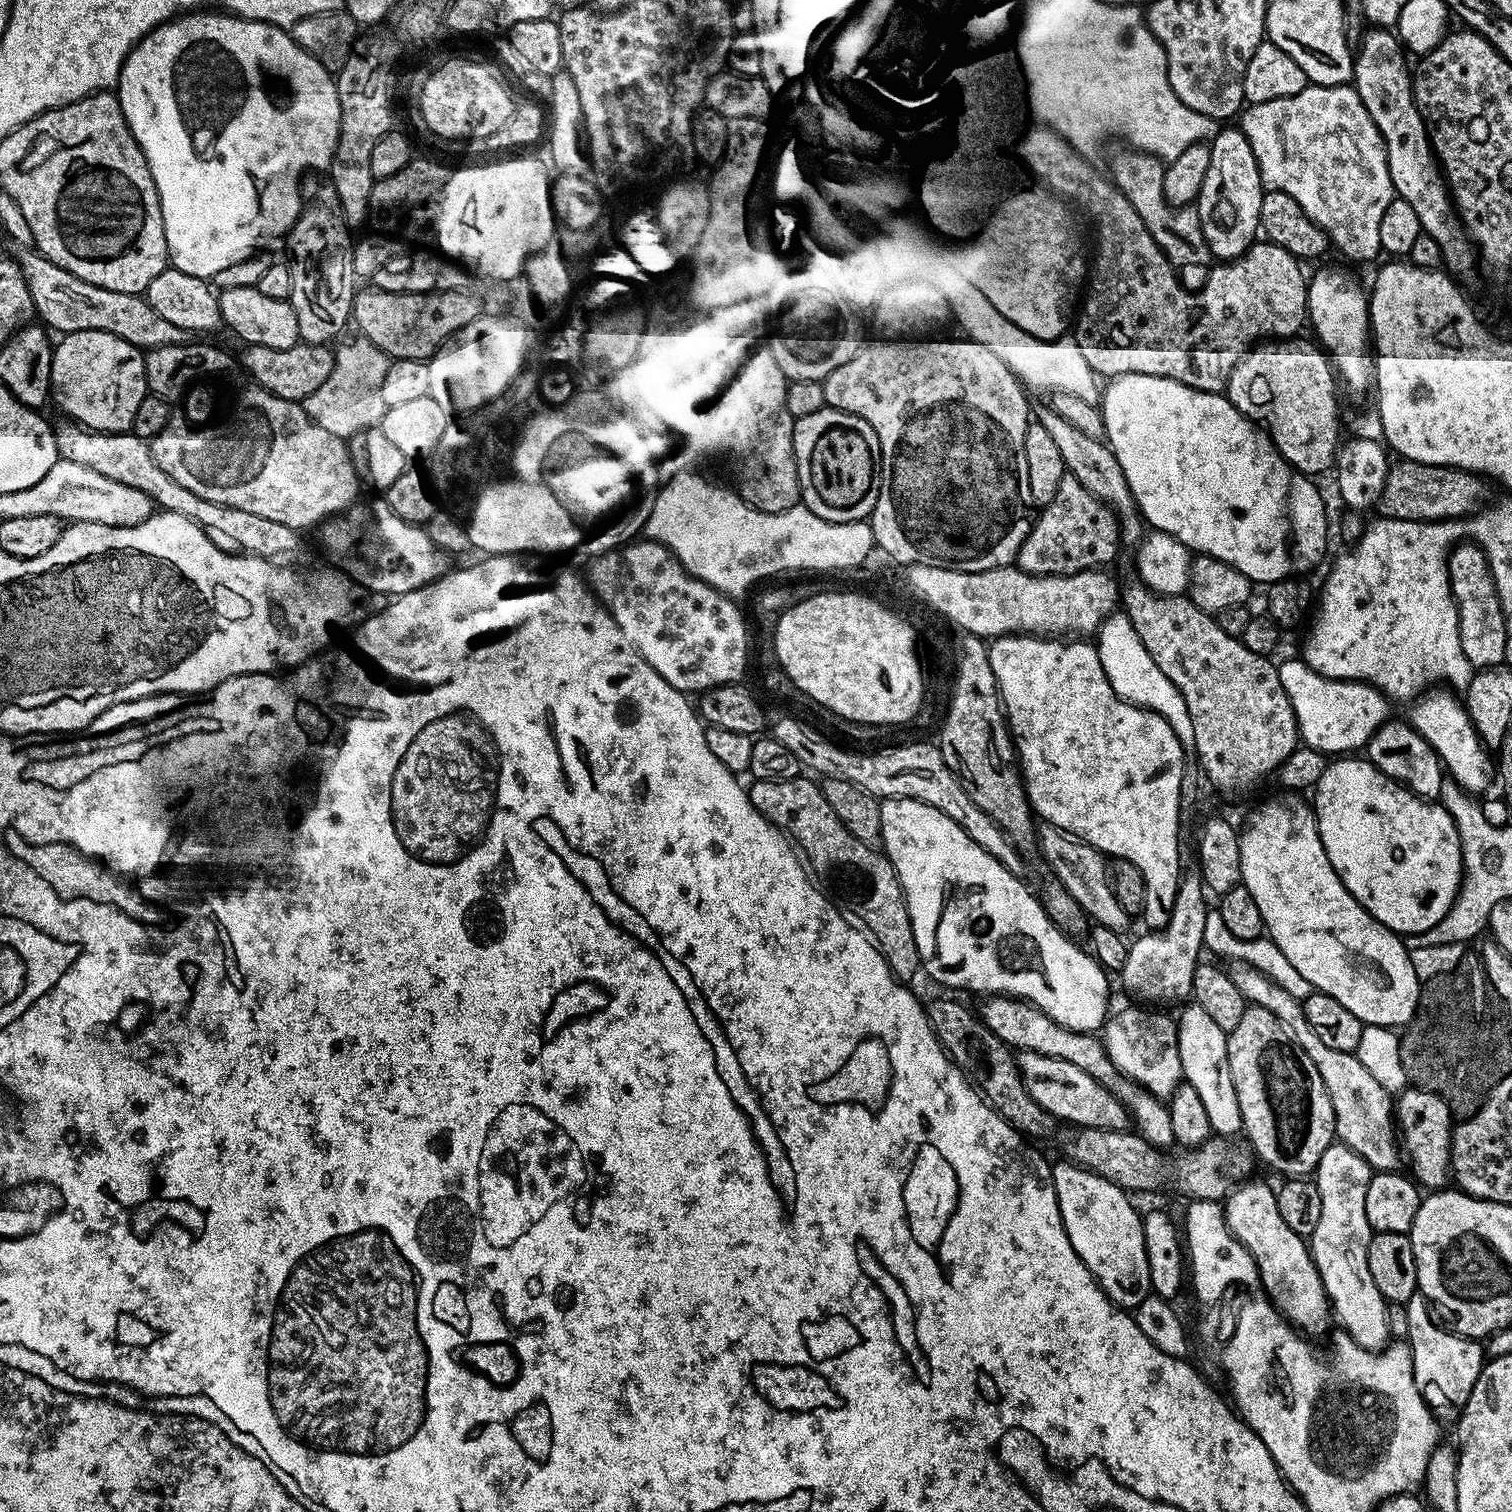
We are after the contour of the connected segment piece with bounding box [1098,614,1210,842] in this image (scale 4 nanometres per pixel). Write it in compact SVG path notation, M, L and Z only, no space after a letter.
M1113 614L1101 624L1098 633L1098 651L1102 670L1112 689L1129 704L1138 704L1141 708L1148 708L1162 718L1166 718L1166 722L1170 722L1174 734L1180 739L1184 766L1181 789L1179 790L1178 836L1182 842L1186 842L1191 835L1192 837L1195 835L1198 826L1197 805L1200 802L1200 796L1202 792L1209 791L1210 788L1205 771L1197 756L1194 726L1190 722L1186 702L1182 698L1182 694L1178 694L1174 682L1170 682L1170 678L1166 678L1166 674L1162 674L1162 670L1158 670L1158 666L1154 666L1154 658L1150 658L1150 654L1146 654L1146 646L1142 646L1128 616Z

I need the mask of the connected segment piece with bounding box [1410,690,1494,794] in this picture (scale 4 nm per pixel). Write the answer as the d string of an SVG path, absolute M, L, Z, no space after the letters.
M1428 690L1411 705L1412 717L1410 723L1428 745L1440 757L1440 763L1446 769L1447 775L1455 780L1465 792L1477 794L1488 788L1488 783L1494 780L1494 760L1490 757L1489 749L1480 742L1480 735L1474 730L1468 710L1459 699L1451 696L1453 693Z

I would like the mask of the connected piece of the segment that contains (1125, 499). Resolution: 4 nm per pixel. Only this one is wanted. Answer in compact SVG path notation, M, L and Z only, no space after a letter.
M1044 406L1038 416L1038 423L1046 426L1047 432L1054 437L1054 442L1062 453L1065 469L1074 478L1078 478L1078 482L1082 482L1082 486L1086 486L1090 494L1094 494L1104 504L1114 509L1120 521L1123 543L1135 545L1145 535L1146 524L1137 509L1130 486L1126 482L1126 474L1122 474L1122 466L1118 466L1118 458L1111 448L1104 440L1095 440L1080 433L1075 426L1070 426L1070 422L1066 422L1066 418L1053 412L1051 407Z

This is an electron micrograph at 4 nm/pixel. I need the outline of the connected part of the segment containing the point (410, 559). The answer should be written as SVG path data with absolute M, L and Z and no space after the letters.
M376 498L376 500L368 500L365 504L361 502L353 502L343 514L337 514L335 516L329 516L327 520L323 521L319 525L318 531L320 531L320 544L337 560L339 567L343 571L347 572L352 579L362 585L363 588L368 589L369 593L376 594L376 592L385 592L385 597L395 598L406 594L410 590L418 590L422 586L426 586L430 582L434 582L439 576L444 575L445 572L449 571L450 568L450 557L447 552L443 552L438 546L434 546L434 542L430 542L430 538L424 533L423 527L418 524L411 524L406 522L402 518L398 518L398 514L394 514L394 510L390 510L390 506L382 498Z

